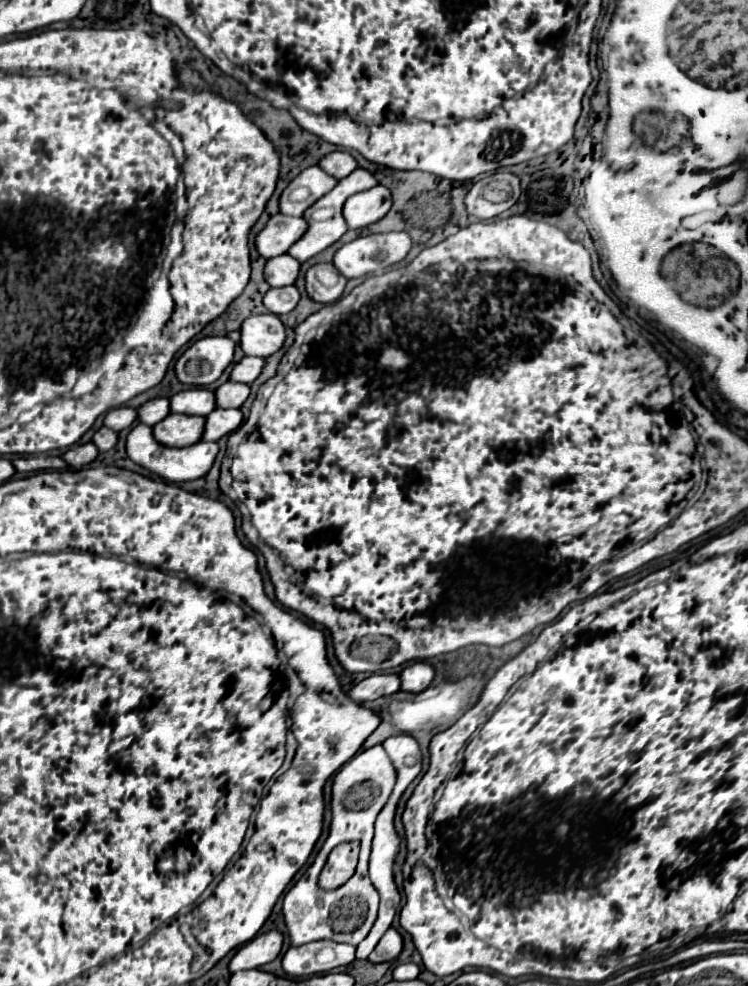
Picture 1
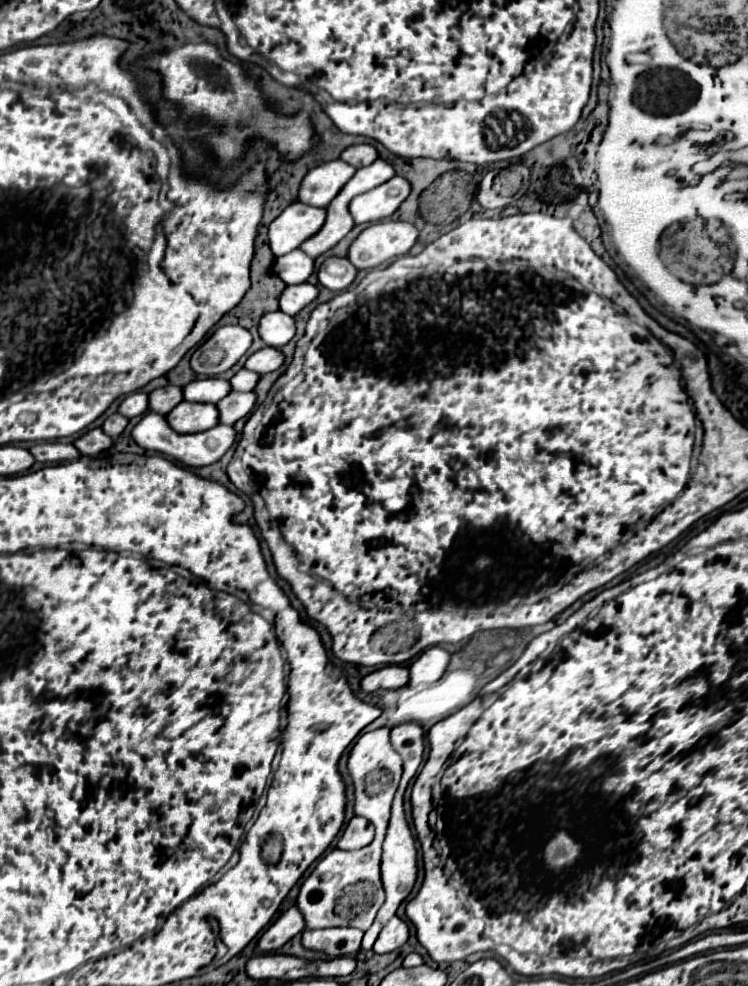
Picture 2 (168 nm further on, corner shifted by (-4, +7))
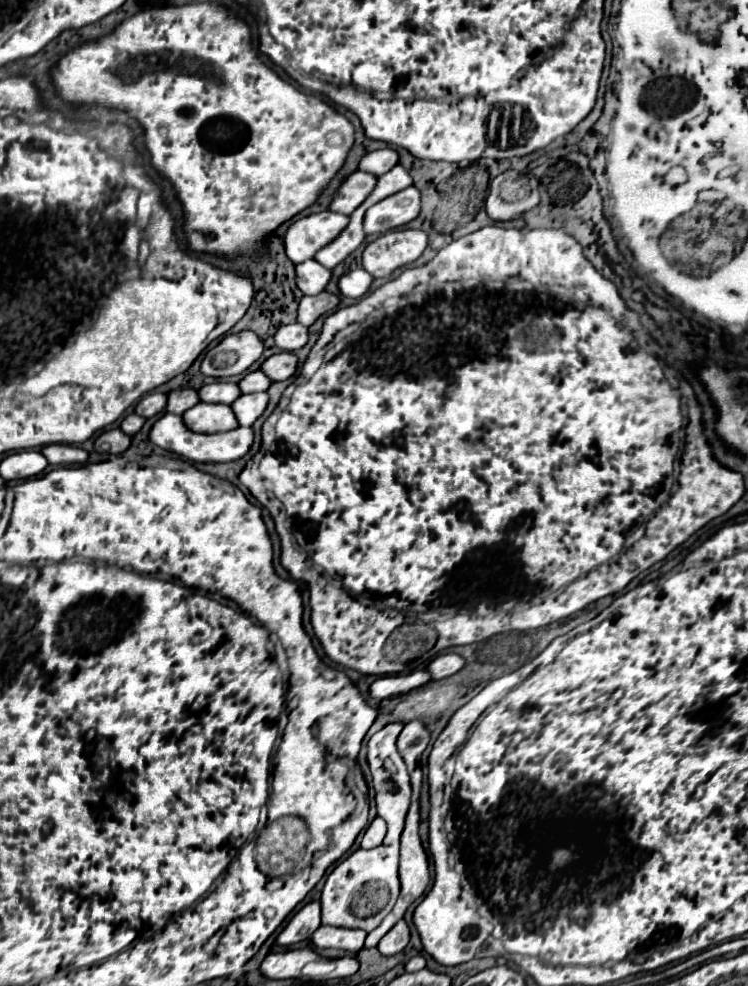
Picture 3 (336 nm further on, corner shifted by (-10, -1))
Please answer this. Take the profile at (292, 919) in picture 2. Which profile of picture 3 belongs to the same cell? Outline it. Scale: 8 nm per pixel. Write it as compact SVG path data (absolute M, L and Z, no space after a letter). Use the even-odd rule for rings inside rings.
M309 902L305 904L283 928L279 934L277 942L281 946L293 946L297 942L303 942L311 938L311 934L321 926L321 904L319 902Z

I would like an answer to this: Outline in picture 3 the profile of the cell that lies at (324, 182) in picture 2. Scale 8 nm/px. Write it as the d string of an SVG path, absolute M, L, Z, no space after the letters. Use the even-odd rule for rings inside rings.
M361 170L353 172L353 174L343 182L343 186L339 188L337 196L333 198L331 210L339 212L339 214L347 214L347 216L353 214L353 210L355 210L357 206L361 206L363 200L373 192L375 184L377 184L377 178L375 178L375 176L371 176L371 174L367 174L367 172L361 172Z

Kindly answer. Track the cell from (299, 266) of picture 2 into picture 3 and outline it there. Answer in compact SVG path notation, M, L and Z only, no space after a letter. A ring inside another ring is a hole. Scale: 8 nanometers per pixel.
M307 260L297 268L297 286L303 294L319 294L325 290L327 282L331 280L331 270L321 266L317 260Z

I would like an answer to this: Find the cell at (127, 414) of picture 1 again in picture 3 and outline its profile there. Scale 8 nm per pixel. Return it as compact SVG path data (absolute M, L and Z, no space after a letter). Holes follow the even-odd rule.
M155 392L155 394L149 394L149 396L141 398L139 404L135 406L135 412L143 418L151 418L151 416L159 414L165 406L167 406L167 394Z

